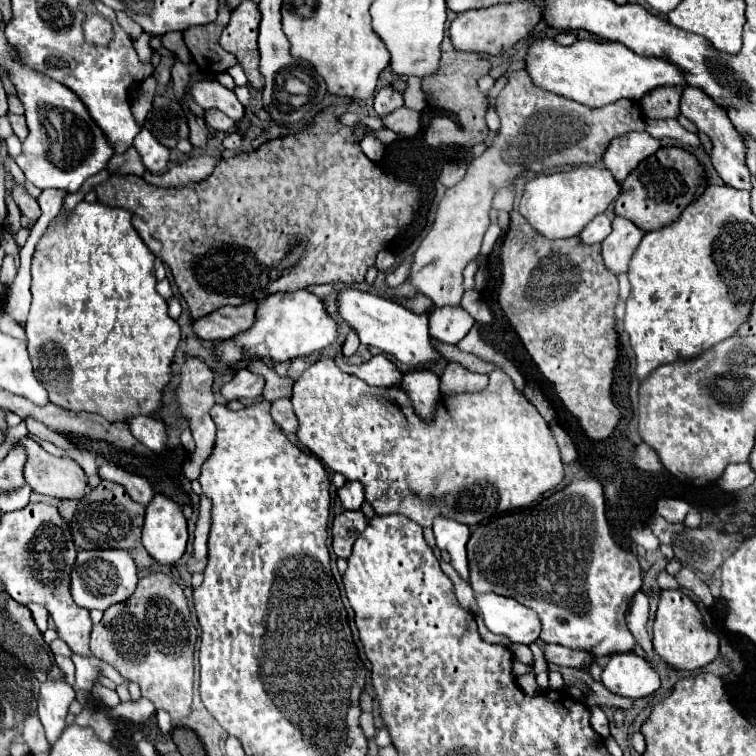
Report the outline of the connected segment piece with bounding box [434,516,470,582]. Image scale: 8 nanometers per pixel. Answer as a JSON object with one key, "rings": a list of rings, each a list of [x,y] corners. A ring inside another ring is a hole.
{"rings":[[[438,516],[434,520],[434,536],[440,550],[450,552],[450,564],[468,582],[468,560],[466,560],[466,542],[470,538],[470,528],[456,520]]]}

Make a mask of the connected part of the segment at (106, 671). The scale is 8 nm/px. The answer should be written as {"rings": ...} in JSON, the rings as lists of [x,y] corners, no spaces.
{"rings":[[[74,654],[72,656],[72,662],[76,666],[76,682],[74,682],[74,690],[92,690],[92,686],[96,684],[96,680],[100,676],[120,684],[122,682],[122,676],[110,666],[110,664],[104,664],[102,660],[96,660],[94,656],[90,658],[84,658],[84,656],[78,656]]]}

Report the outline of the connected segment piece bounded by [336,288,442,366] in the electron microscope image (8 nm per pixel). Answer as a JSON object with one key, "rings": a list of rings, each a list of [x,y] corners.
{"rings":[[[342,288],[336,294],[336,308],[338,316],[348,324],[366,346],[376,346],[400,360],[408,366],[428,366],[442,360],[442,354],[432,346],[428,334],[428,316],[426,314],[412,314],[410,310],[402,308],[400,304],[386,300],[378,294],[362,292],[358,288]]]}

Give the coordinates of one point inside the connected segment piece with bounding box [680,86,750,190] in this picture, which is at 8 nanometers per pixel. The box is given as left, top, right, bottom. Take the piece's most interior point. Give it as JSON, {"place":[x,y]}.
{"place":[727,155]}

